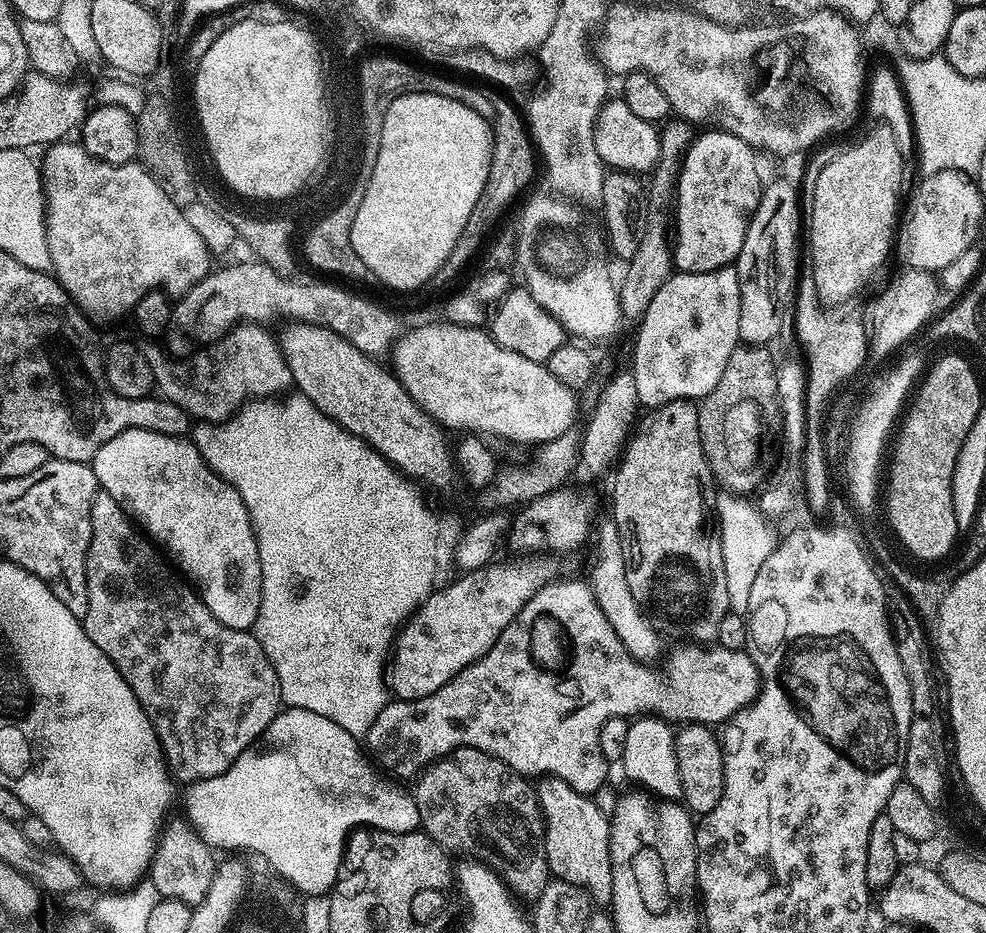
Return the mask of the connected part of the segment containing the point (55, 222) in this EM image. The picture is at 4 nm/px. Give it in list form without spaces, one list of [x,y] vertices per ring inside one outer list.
[[[57,142],[47,145],[48,152],[42,159],[42,181],[44,189],[44,230],[46,232],[46,242],[50,250],[50,258],[52,259],[51,271],[59,280],[62,287],[67,290],[72,301],[77,308],[84,313],[85,316],[96,320],[116,320],[119,316],[124,316],[135,309],[136,304],[148,292],[157,290],[167,294],[172,298],[179,298],[188,292],[198,283],[199,280],[205,280],[209,272],[213,271],[214,260],[213,253],[208,251],[206,242],[202,242],[201,236],[194,231],[194,226],[190,226],[190,222],[186,222],[184,210],[181,205],[175,204],[166,194],[166,190],[162,190],[162,186],[148,172],[147,168],[139,162],[130,164],[111,164],[104,162],[98,158],[91,156],[83,143],[68,144],[72,142]]]

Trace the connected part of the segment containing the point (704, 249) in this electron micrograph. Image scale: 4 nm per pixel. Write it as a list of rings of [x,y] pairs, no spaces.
[[[717,130],[706,132],[695,140],[696,137],[683,155],[678,181],[674,186],[674,268],[676,272],[706,274],[735,265],[742,242],[746,242],[746,230],[760,201],[762,183],[760,172],[756,169],[757,153],[749,144],[742,142],[742,138],[732,132]]]

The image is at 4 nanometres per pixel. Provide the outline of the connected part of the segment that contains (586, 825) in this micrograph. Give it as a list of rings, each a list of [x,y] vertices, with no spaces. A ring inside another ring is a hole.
[[[544,778],[535,785],[536,798],[540,802],[540,811],[544,814],[544,849],[548,858],[549,873],[555,879],[565,880],[573,887],[593,892],[600,896],[609,891],[612,883],[612,863],[608,860],[608,826],[609,817],[604,815],[592,798],[585,793],[576,792],[566,782]]]

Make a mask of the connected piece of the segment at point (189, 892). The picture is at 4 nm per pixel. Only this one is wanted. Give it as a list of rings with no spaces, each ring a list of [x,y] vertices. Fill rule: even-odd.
[[[184,822],[169,823],[158,837],[158,847],[152,854],[150,882],[158,890],[161,899],[178,900],[189,906],[202,902],[210,890],[210,882],[218,867],[213,849]]]

